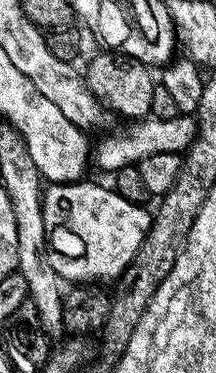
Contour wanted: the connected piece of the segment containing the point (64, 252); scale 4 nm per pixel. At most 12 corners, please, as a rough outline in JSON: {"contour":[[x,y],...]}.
{"contour":[[100,184],[43,189],[64,282],[115,281],[148,232],[141,205]]}

